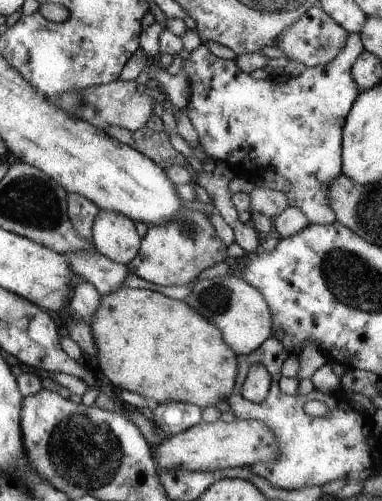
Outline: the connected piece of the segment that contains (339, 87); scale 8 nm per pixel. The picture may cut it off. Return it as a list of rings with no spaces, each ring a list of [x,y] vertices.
[[[349,33],[344,50],[342,50],[340,54],[337,54],[336,58],[333,58],[327,65],[308,67],[297,77],[283,75],[281,77],[266,77],[265,79],[256,80],[252,78],[250,73],[245,73],[243,70],[240,70],[240,67],[234,62],[234,60],[216,57],[216,55],[214,55],[204,43],[201,43],[193,51],[190,51],[190,58],[183,60],[182,68],[180,70],[189,82],[191,100],[188,101],[184,110],[186,110],[186,116],[190,118],[190,122],[192,122],[196,132],[199,134],[199,146],[203,149],[207,156],[211,157],[214,161],[225,162],[235,172],[235,176],[242,176],[254,182],[255,178],[263,170],[274,169],[276,172],[279,172],[282,176],[284,176],[284,178],[286,178],[286,180],[288,180],[288,182],[292,185],[292,188],[289,191],[284,192],[287,194],[291,206],[300,207],[300,210],[304,212],[310,225],[329,225],[336,222],[337,220],[335,214],[328,206],[326,189],[327,186],[331,185],[331,182],[342,173],[341,142],[344,121],[348,116],[348,111],[352,108],[352,103],[356,100],[356,97],[361,91],[351,75],[351,66],[354,62],[356,62],[358,56],[360,56],[360,54],[364,51],[360,35],[356,33]]]

